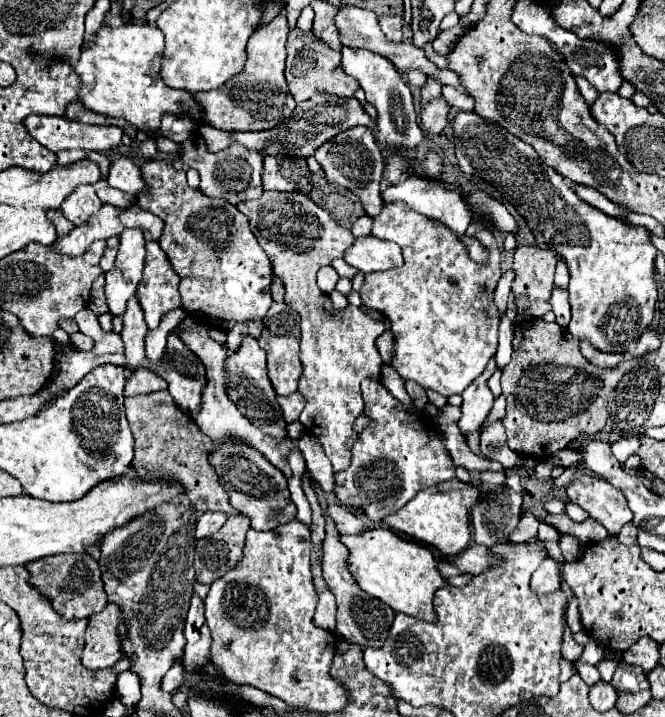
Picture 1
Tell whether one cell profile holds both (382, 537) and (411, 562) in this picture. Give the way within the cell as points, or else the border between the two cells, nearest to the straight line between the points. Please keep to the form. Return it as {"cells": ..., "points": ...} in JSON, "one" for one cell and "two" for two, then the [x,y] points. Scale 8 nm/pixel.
{"cells":"one","points":[[396,550]]}

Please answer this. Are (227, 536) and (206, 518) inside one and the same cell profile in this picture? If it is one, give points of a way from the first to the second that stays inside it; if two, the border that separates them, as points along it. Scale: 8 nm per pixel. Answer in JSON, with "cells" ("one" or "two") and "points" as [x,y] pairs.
{"cells":"two","points":[[195,540],[212,536],[213,534],[215,534],[215,532],[218,532],[223,527],[223,524],[225,524],[225,522],[227,521],[228,516]]}

